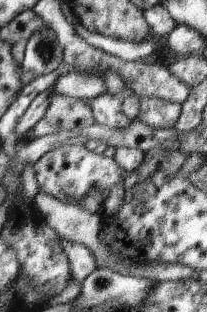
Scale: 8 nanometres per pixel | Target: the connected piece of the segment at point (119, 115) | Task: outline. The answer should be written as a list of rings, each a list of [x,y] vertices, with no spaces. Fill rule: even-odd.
[[[103,93],[93,99],[85,99],[83,103],[91,109],[94,121],[107,125],[109,129],[125,129],[131,123],[121,111],[122,100],[119,96]]]

